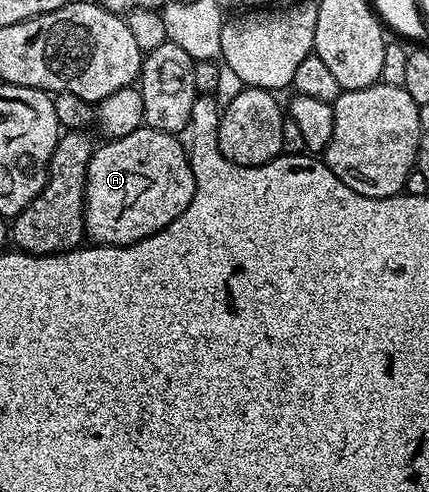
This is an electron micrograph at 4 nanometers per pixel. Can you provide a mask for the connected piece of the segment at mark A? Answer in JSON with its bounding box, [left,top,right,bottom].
[85,124,195,246]

